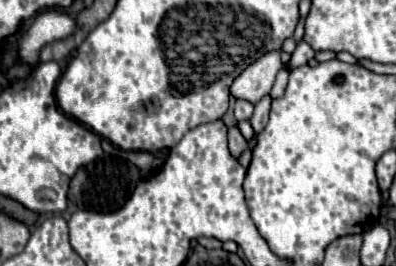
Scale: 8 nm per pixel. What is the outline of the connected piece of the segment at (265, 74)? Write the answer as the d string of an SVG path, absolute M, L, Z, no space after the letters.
M269 51L255 63L251 63L231 85L231 95L235 99L245 99L257 105L265 95L269 95L277 73L283 63L279 59L279 51Z

